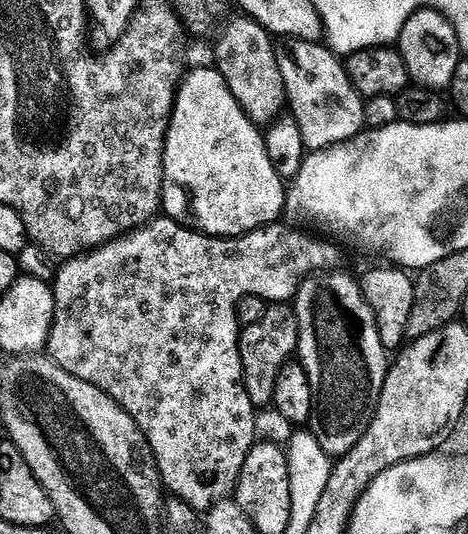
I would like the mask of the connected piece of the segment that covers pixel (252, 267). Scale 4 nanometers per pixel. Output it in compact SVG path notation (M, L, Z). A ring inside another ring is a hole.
M157 217L139 231L133 231L130 235L104 244L103 247L97 247L95 251L69 259L61 267L64 268L57 273L56 279L54 278L56 312L46 355L61 367L59 370L63 374L88 382L107 393L139 425L141 433L152 447L153 457L160 471L161 484L171 494L173 491L179 502L188 504L197 513L207 513L217 503L225 502L233 494L242 473L242 465L246 465L246 457L258 442L258 411L244 391L244 370L240 356L242 324L236 315L236 307L246 297L261 299L263 295L280 295L280 231L268 231L265 227L259 227L257 231L237 235L235 239L217 239L215 235L201 235L199 231L189 229L177 220Z

